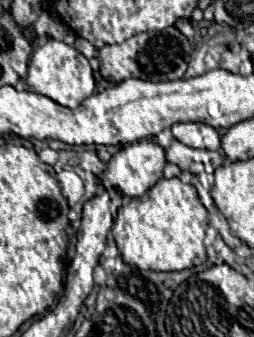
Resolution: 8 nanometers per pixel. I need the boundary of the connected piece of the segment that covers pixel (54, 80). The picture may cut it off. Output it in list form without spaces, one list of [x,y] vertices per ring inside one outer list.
[[[45,40],[37,52],[33,52],[29,72],[27,72],[27,84],[33,92],[51,98],[53,102],[67,106],[67,108],[77,108],[85,98],[89,98],[95,90],[95,78],[93,70],[83,54],[79,54],[73,46],[61,42],[61,40]]]

